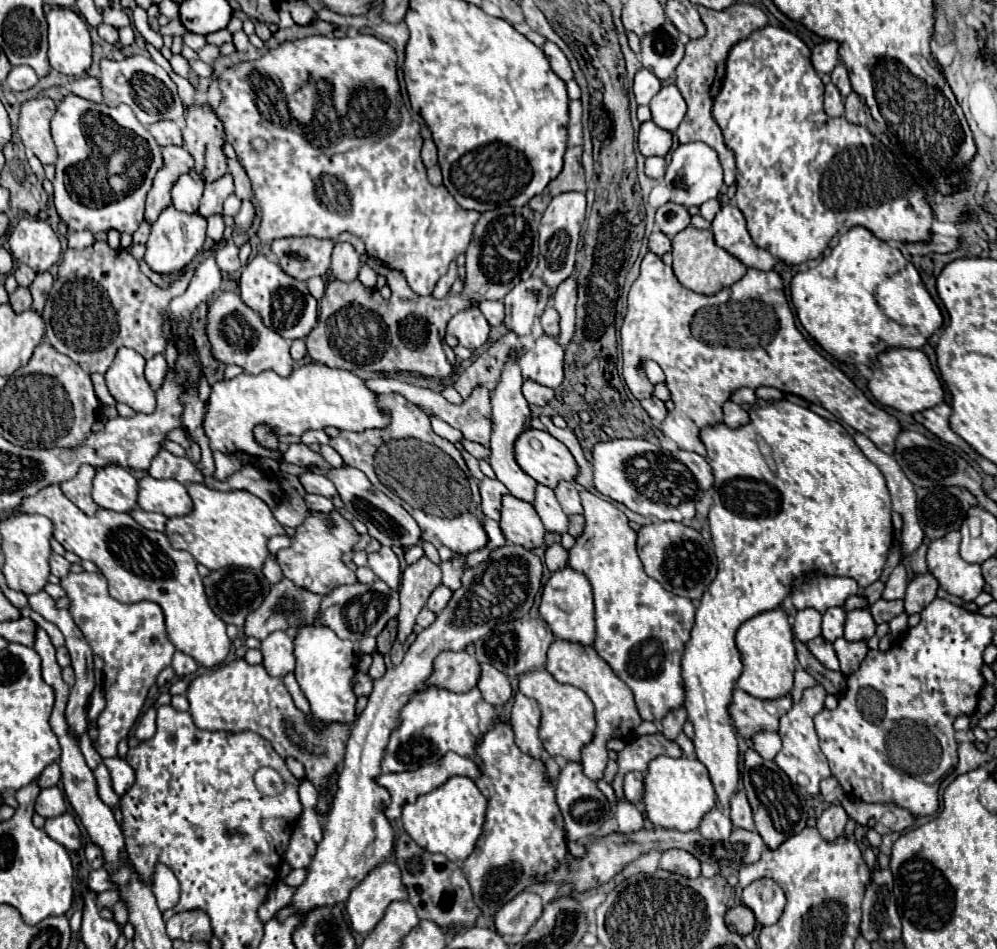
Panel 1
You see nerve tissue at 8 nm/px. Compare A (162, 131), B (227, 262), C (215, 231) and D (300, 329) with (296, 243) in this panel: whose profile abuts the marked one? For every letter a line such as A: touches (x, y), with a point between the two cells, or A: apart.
A: apart
B: apart
C: apart
D: touches (286, 272)

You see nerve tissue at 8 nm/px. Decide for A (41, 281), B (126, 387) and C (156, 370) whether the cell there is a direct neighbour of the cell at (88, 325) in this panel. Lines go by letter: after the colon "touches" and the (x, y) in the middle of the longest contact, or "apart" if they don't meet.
A: touches (47, 296)
B: touches (125, 347)
C: touches (154, 355)

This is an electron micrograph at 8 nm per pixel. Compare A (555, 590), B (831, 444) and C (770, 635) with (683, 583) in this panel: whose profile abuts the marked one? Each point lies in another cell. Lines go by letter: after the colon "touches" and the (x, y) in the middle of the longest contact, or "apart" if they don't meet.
A: apart
B: touches (715, 574)
C: apart

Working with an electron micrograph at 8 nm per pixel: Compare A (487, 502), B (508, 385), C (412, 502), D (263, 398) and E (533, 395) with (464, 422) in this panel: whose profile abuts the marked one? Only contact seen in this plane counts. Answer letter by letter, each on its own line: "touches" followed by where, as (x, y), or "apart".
A: apart
B: touches (490, 419)
C: touches (406, 400)
D: touches (370, 387)
E: apart

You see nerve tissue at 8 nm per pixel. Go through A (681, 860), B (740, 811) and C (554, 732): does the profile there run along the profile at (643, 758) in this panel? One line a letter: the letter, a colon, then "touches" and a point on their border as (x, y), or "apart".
A: apart
B: apart
C: apart

